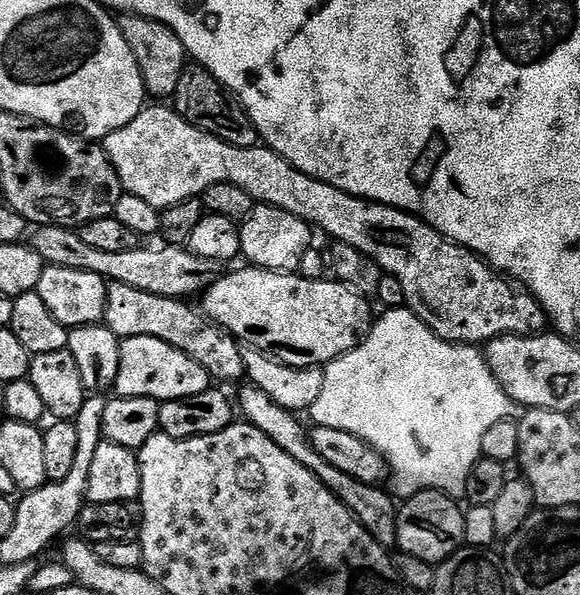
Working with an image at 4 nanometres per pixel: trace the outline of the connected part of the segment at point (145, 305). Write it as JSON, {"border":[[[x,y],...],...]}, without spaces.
{"border":[[[109,284],[107,294],[107,310],[103,321],[106,328],[122,338],[159,338],[175,350],[183,350],[187,358],[195,358],[203,370],[207,370],[210,381],[222,380],[225,384],[233,384],[236,380],[246,379],[243,366],[243,347],[241,341],[230,334],[226,328],[220,328],[214,320],[210,320],[204,312],[193,308],[192,303],[172,296],[156,296],[143,290],[135,290],[135,286],[126,284]]]}

